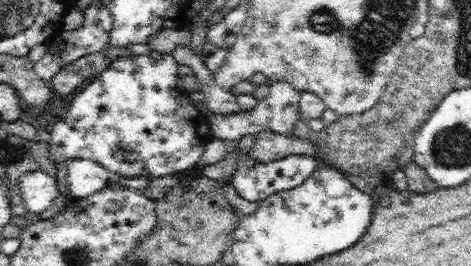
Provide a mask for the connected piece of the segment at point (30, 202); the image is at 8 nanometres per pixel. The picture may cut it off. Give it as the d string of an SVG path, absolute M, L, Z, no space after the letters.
M40 168L24 173L19 178L21 196L25 208L30 212L44 212L54 204L54 198L61 194L56 176L50 176Z

